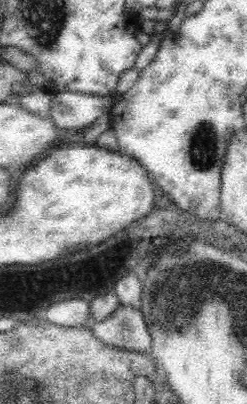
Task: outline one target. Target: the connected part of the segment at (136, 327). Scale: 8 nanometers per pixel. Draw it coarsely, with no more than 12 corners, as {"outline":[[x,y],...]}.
{"outline":[[121,305],[91,330],[105,345],[150,349],[141,311]]}

